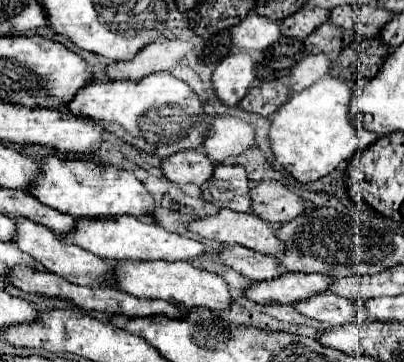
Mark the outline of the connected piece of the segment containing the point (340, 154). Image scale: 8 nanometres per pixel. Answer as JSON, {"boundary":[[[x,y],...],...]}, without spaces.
{"boundary":[[[325,75],[311,87],[293,93],[289,101],[273,113],[269,139],[277,161],[301,183],[315,181],[335,171],[343,161],[349,161],[355,153],[367,149],[377,141],[373,131],[363,131],[349,115],[349,103],[353,99],[353,83]]]}

